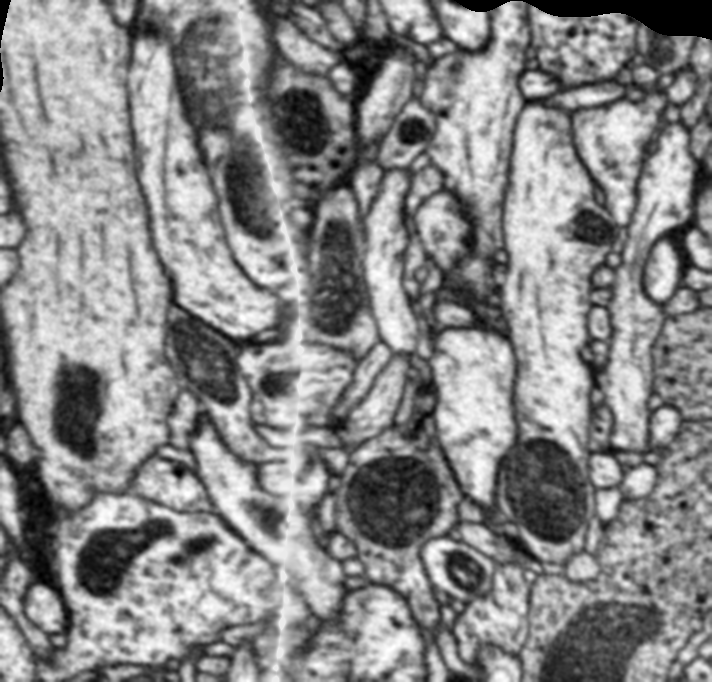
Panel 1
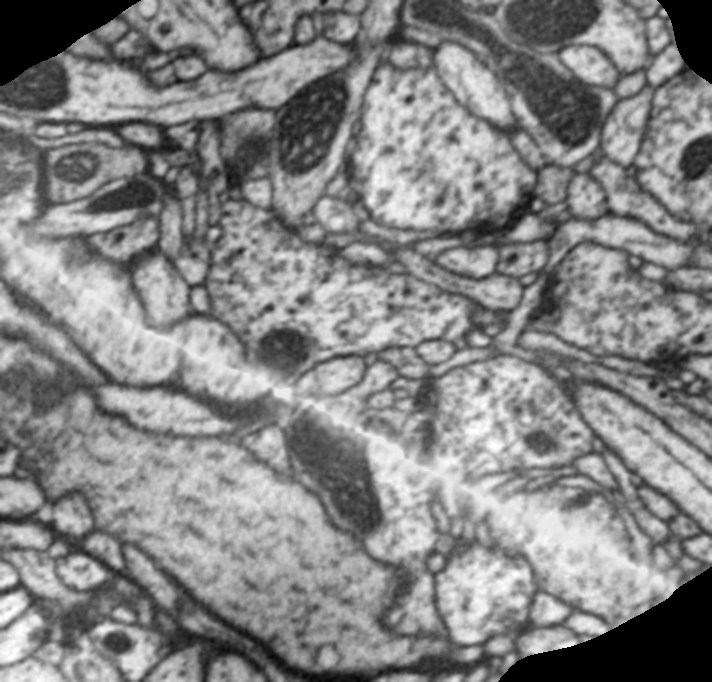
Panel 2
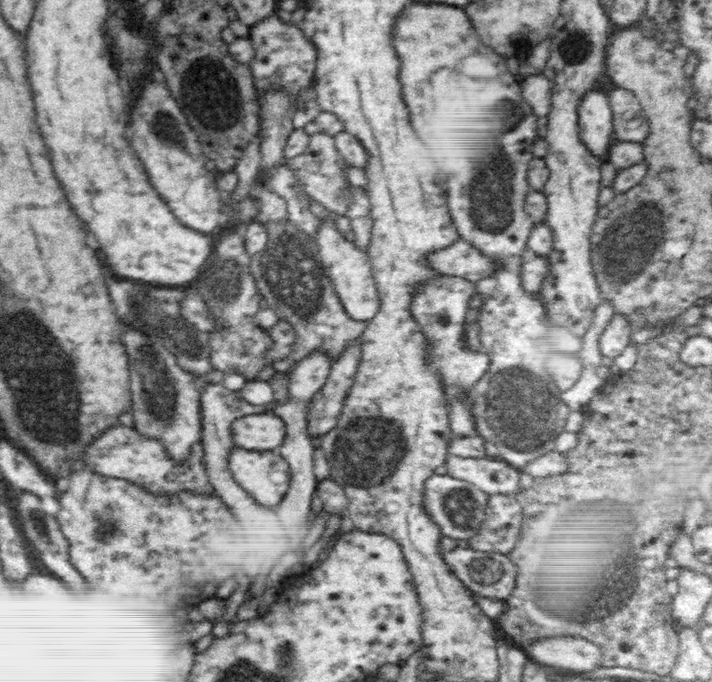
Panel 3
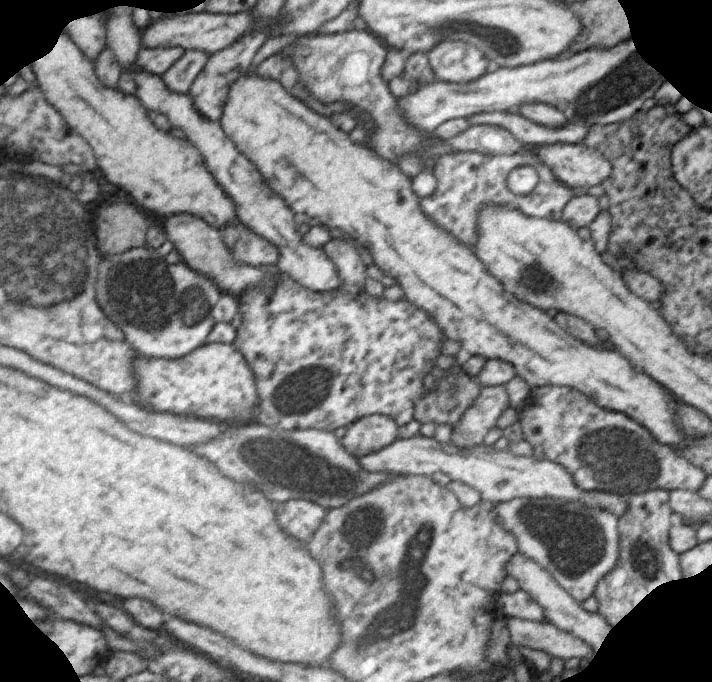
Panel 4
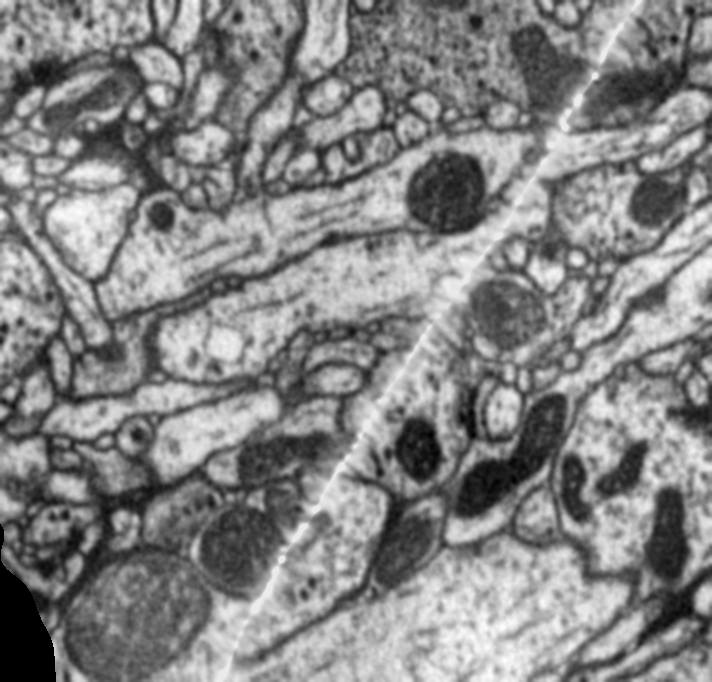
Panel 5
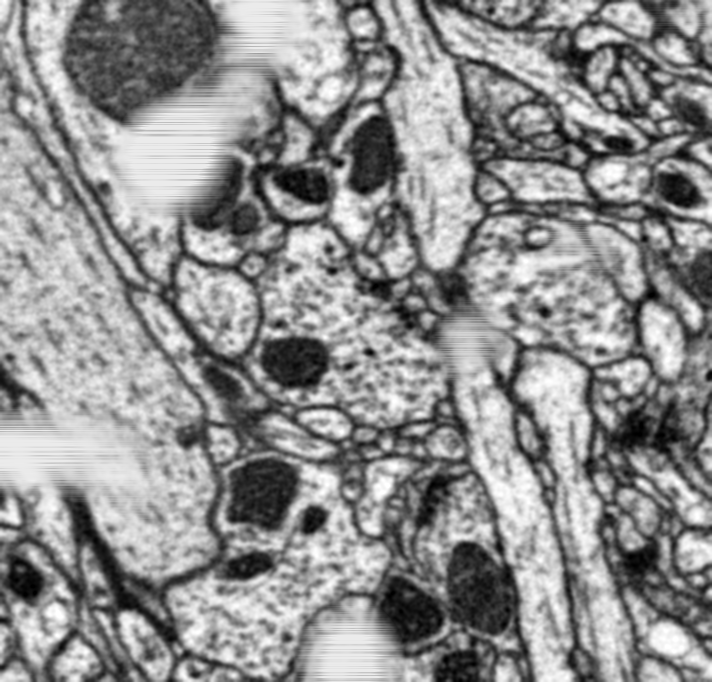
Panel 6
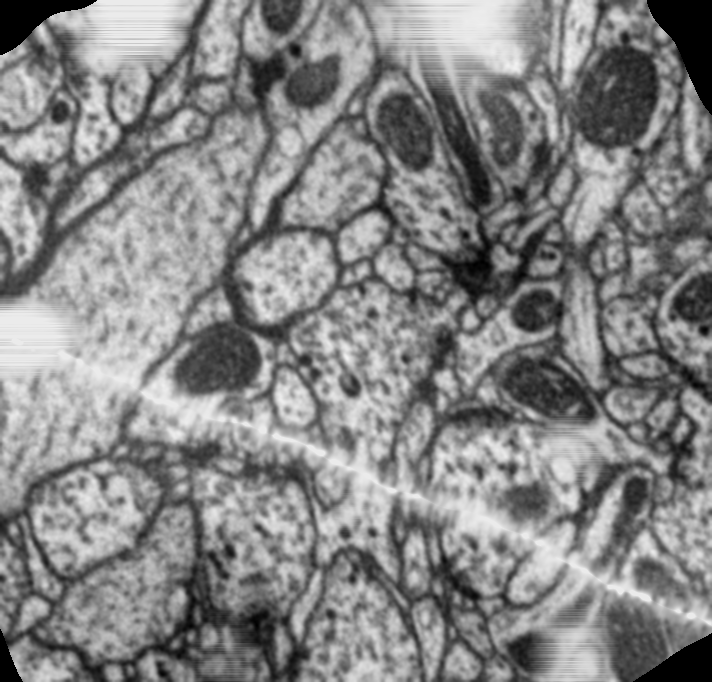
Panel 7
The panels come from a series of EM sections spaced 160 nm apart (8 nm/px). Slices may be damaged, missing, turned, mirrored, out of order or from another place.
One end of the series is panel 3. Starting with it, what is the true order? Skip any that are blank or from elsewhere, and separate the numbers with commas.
3, 1, 5, 4, 6, 2, 7

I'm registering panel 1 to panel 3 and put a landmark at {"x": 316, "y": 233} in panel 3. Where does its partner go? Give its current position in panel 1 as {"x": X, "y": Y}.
{"x": 370, "y": 289}

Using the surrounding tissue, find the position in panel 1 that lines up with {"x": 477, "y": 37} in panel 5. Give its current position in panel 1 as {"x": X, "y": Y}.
{"x": 673, "y": 572}

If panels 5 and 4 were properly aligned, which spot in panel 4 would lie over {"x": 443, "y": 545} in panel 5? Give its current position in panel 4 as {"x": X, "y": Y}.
{"x": 223, "y": 465}

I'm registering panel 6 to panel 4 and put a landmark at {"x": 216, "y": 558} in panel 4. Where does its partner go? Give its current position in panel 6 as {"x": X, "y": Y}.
{"x": 123, "y": 430}

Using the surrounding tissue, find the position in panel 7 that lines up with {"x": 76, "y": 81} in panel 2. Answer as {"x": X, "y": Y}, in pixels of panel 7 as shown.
{"x": 609, "y": 146}

